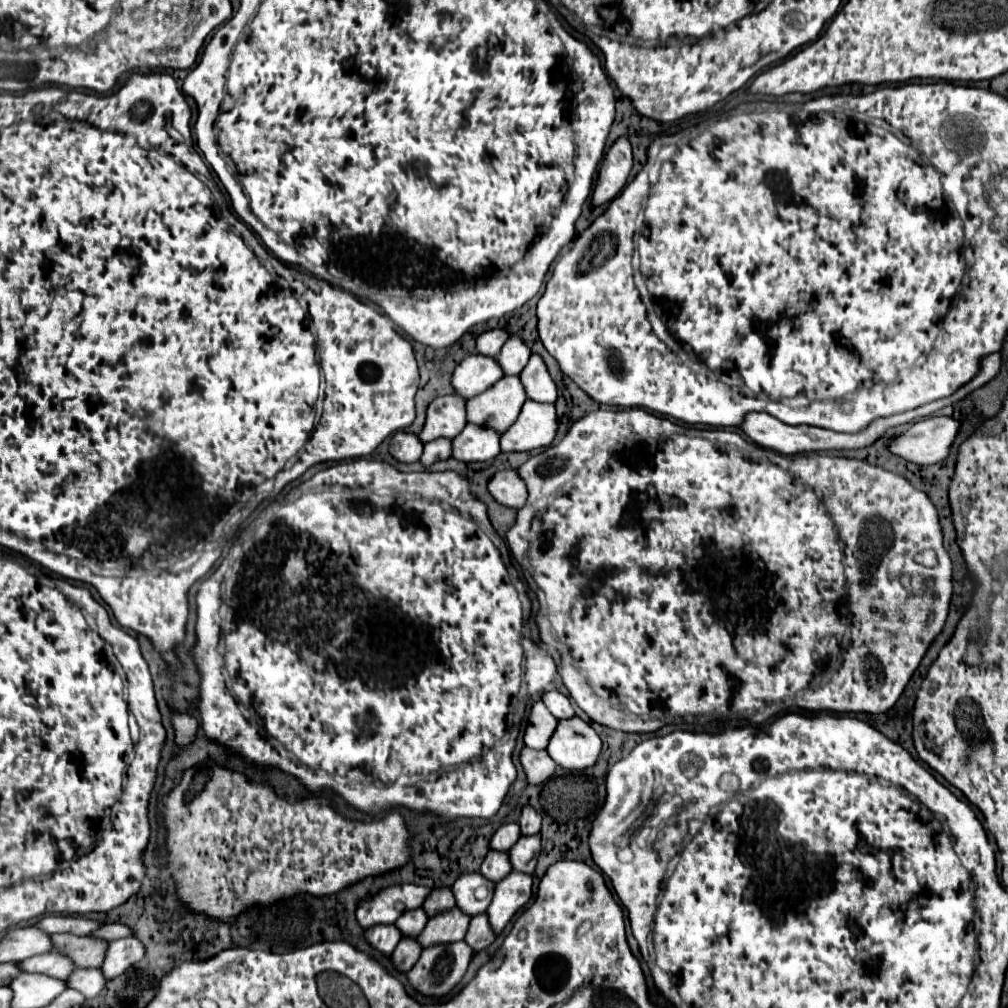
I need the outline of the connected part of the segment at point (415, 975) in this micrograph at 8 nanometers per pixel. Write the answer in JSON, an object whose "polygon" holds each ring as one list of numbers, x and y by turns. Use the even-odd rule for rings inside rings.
{"polygon":[[466,941,446,943,446,947,426,947,408,971,408,979,424,995,446,995,464,977,472,955,474,951,470,951]]}

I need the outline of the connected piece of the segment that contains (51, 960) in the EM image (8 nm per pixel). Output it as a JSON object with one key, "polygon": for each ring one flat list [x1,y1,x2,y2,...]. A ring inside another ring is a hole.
{"polygon":[[60,951,30,957,30,959,22,961,20,967,28,973,44,973,44,975,50,975,50,977,56,977,56,979,68,979,74,973,74,969,78,969]]}

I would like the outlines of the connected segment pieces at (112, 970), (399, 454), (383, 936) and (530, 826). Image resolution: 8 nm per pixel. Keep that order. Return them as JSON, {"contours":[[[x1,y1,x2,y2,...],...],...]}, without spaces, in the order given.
{"contours":[[[138,937,110,941,106,959,102,963,106,979,124,975,126,971,130,971,130,967,136,967,142,961,142,955,146,955,146,945]],[[398,431,390,441,390,453,402,463,418,461,422,451,424,451,424,443,420,441,420,437,416,433]],[[378,925,366,931,366,939,374,949,382,951,384,955,390,955,396,949,402,935,398,935,398,929,394,925]],[[524,805,522,815,518,819,518,825,522,829,522,835,532,835,538,833,542,827,542,815,532,807,532,805]]]}

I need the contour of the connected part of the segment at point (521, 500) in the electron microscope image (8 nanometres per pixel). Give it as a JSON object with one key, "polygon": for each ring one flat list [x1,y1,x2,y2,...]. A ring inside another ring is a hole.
{"polygon":[[516,469,498,471,488,483,488,491,500,505,506,507,520,509,526,503,526,483,522,483]]}

